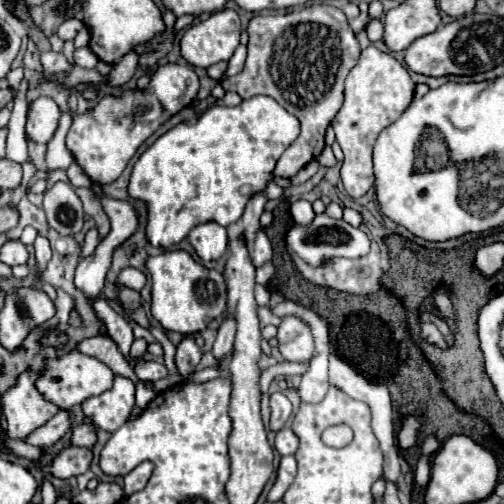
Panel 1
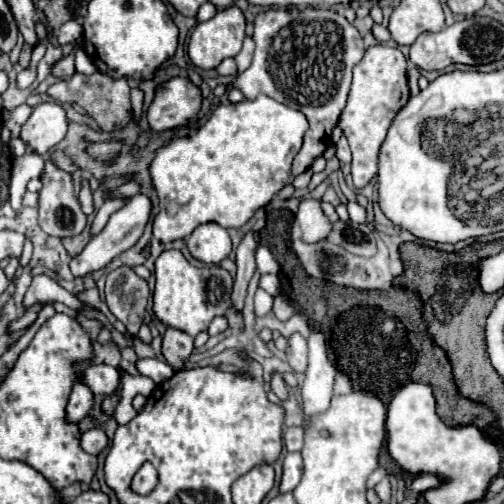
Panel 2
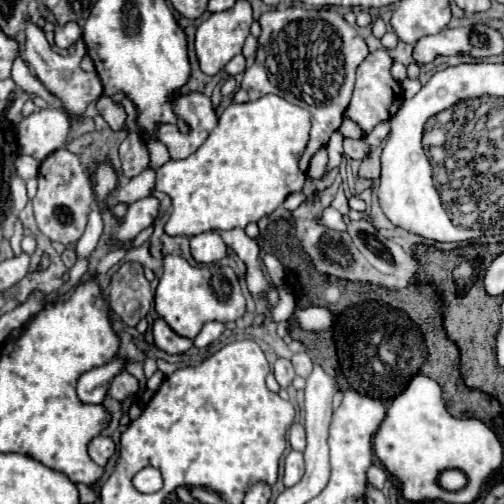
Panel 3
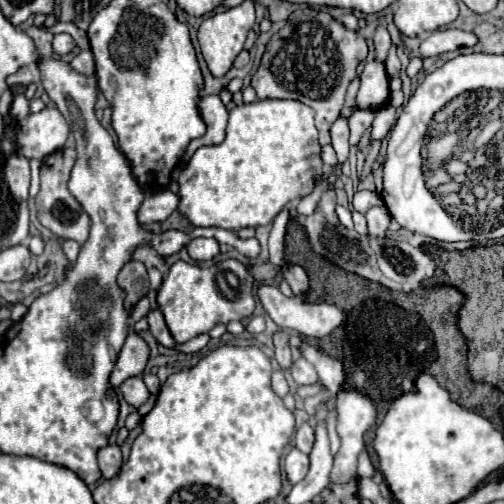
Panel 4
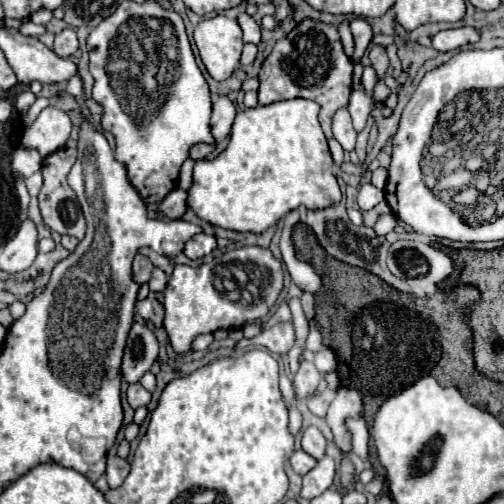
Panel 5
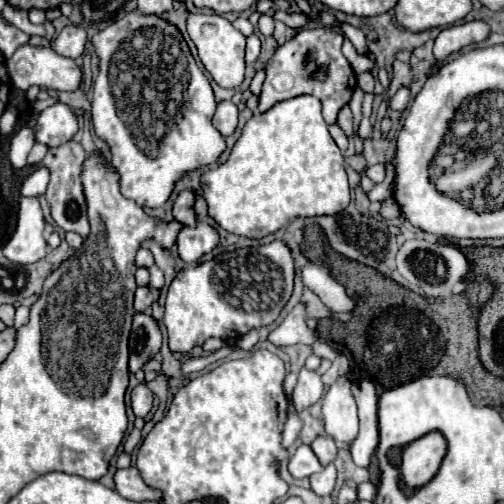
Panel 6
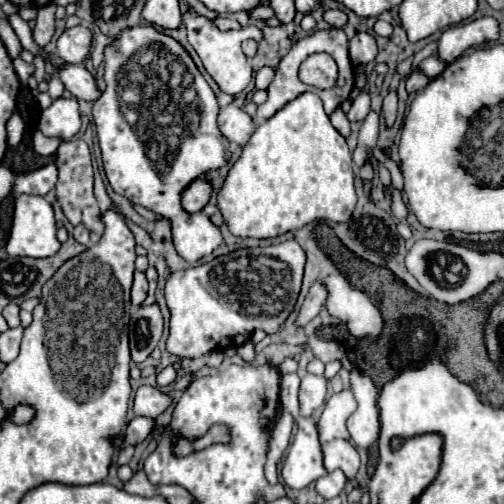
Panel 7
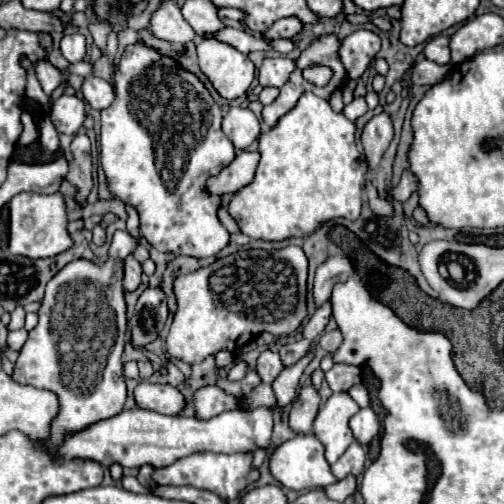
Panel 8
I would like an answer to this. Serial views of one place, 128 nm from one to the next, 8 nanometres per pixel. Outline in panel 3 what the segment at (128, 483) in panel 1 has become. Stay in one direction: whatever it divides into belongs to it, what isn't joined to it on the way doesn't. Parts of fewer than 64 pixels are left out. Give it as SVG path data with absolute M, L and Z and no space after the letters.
M142 468L134 480L132 480L134 488L138 492L144 492L144 494L152 494L152 492L158 492L162 488L162 476L160 476L160 470L158 468Z

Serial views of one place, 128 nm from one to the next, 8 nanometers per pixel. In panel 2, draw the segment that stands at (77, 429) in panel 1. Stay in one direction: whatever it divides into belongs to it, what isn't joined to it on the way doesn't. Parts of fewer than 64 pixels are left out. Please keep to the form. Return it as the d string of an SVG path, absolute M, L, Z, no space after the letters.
M90 428L90 430L82 432L82 436L80 436L82 450L86 450L88 454L94 454L94 456L98 456L106 448L106 444L108 444L108 438L102 428Z

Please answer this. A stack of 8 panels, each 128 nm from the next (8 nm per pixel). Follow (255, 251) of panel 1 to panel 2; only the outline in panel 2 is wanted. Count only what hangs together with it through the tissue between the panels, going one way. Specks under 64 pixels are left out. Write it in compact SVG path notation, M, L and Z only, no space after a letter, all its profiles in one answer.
M258 246L258 250L256 250L256 270L260 274L276 274L278 272L278 262L274 260L272 252L266 246Z

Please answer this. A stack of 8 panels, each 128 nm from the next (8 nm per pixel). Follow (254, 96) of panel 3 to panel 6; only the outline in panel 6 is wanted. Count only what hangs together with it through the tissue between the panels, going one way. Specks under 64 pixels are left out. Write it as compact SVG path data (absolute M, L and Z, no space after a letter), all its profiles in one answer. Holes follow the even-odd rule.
M302 28L292 40L278 46L274 56L266 64L266 80L260 92L258 110L266 112L274 104L288 100L292 96L312 94L322 102L324 122L328 126L334 124L340 108L350 102L350 96L356 88L356 74L340 50L342 42L344 42L344 36L334 28ZM320 66L326 66L326 76L312 78Z

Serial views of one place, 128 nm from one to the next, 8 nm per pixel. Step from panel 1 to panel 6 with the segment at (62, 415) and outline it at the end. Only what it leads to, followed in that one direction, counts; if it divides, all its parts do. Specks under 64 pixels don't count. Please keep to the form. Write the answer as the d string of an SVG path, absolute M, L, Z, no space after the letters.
M138 312L130 332L130 372L136 374L148 360L152 360L162 344L162 334L150 314Z

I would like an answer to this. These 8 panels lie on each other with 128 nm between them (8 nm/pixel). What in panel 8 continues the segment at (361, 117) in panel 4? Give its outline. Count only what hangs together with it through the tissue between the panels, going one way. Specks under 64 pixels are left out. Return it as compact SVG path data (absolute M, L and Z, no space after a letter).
M354 98L346 108L344 108L344 116L348 118L348 120L356 120L356 118L360 118L360 116L364 116L368 112L368 106L366 106L366 100L364 98Z

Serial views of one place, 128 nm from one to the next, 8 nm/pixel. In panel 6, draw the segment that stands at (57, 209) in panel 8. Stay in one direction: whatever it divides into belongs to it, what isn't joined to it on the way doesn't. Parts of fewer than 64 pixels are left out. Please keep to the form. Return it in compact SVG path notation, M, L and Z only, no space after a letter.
M22 198L18 226L10 242L4 246L4 256L14 264L32 264L46 256L44 216L36 198Z

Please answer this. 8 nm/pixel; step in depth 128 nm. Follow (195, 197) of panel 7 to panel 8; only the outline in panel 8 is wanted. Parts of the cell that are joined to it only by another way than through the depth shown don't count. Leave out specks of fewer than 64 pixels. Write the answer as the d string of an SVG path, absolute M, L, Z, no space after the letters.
M240 152L232 164L228 164L226 168L220 170L220 174L210 176L206 180L206 192L210 194L236 194L240 188L244 188L246 184L252 182L256 166L258 166L258 152Z

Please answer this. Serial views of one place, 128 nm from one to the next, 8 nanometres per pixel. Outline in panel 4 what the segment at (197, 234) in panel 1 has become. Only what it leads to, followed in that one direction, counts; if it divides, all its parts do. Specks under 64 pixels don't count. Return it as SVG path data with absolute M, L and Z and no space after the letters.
M192 238L188 244L188 254L196 262L208 262L220 254L220 248L214 238Z

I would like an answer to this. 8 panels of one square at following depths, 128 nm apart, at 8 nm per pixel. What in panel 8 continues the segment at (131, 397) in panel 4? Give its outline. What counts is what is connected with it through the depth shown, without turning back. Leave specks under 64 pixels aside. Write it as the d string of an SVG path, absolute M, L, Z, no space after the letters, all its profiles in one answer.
M142 382L134 390L134 400L140 408L154 410L158 414L178 414L184 408L184 396L168 384Z

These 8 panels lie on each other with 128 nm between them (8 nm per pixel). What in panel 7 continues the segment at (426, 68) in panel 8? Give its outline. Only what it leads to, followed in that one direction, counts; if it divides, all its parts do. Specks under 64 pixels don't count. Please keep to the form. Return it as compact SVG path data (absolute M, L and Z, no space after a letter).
M416 72L416 74L412 74L412 76L406 80L406 90L408 90L408 94L418 92L418 90L422 90L428 82L430 82L430 78L426 78L426 76L422 76L420 72Z

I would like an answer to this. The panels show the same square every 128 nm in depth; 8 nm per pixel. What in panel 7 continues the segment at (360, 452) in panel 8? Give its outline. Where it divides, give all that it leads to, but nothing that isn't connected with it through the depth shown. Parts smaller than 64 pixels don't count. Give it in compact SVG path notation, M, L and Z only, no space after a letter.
M332 440L328 444L322 444L324 452L324 468L328 472L340 468L348 478L354 478L360 466L360 456L358 450L346 442L346 440Z

